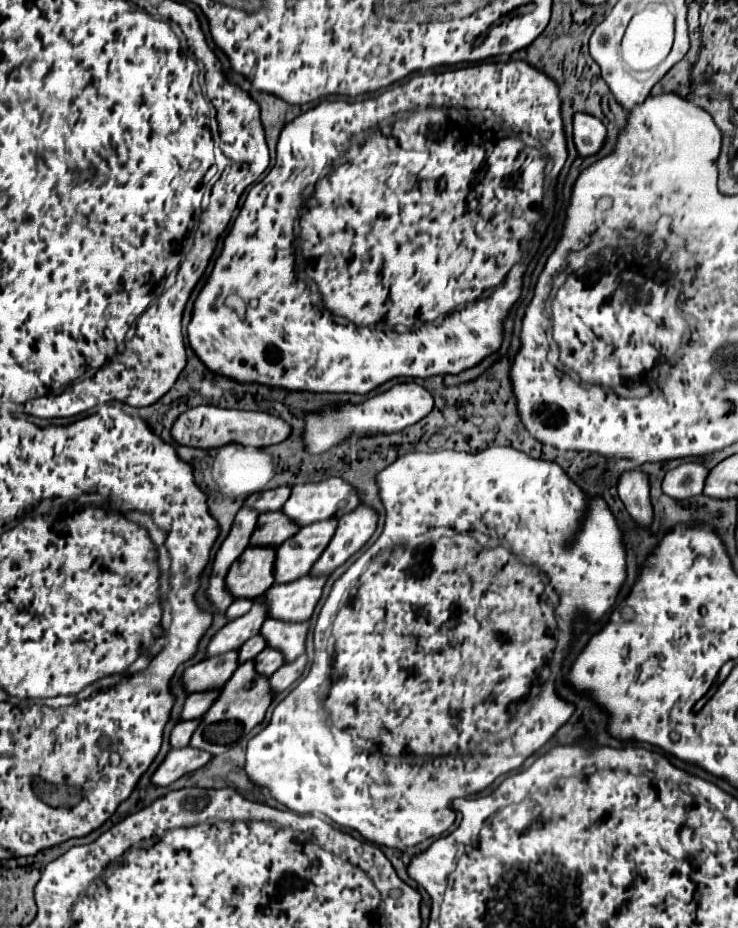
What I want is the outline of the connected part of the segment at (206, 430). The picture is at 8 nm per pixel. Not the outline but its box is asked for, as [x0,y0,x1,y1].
[172,407,292,449]

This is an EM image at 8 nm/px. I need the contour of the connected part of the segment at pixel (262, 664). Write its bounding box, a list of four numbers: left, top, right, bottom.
[256,647,284,677]

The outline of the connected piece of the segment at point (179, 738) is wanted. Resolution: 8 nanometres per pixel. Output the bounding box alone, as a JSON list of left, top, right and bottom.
[170,719,200,747]

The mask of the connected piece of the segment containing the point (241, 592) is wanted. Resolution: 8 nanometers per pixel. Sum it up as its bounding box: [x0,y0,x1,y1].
[226,547,276,599]

